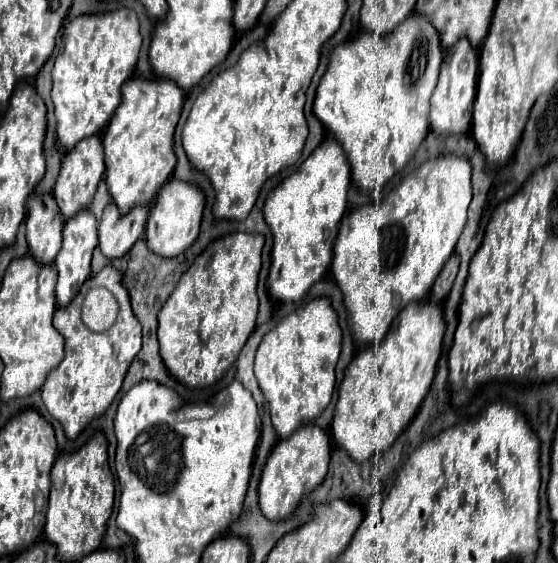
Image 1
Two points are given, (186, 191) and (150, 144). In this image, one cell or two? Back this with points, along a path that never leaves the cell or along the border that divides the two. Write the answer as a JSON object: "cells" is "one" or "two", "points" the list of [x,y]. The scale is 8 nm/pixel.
{"cells":"two","points":[[149,207],[162,189],[162,186],[173,177]]}

